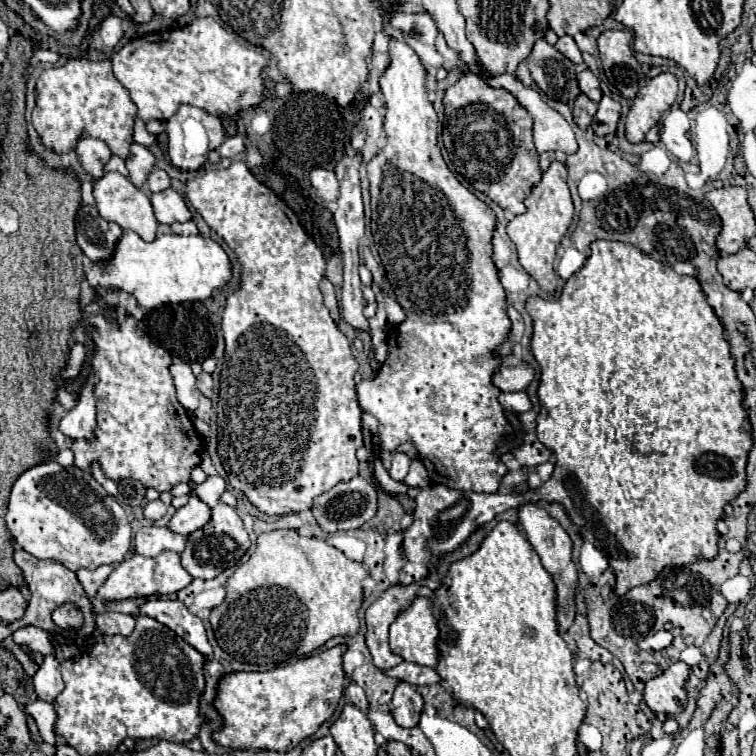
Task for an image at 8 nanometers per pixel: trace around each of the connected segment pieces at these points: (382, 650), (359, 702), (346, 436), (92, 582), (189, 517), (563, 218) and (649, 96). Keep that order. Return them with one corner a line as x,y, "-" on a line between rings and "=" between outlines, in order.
426,578
419,583
411,585
401,585
395,583
387,587
377,601
365,611
365,623
367,623
367,635
365,643
369,647
369,653
373,657
373,665
381,671
387,671
395,665
399,665
403,659
399,655
393,655
389,649
389,625
395,621
395,617
415,599
417,589
421,586
437,589
440,580
=
349,681
347,689
345,689
345,697
347,697
347,701
349,701
351,705
355,705
355,707
359,707
363,713
367,713
367,707
369,707
367,695
365,695
365,691
363,691
355,681
=
243,161
231,163
227,169
213,169
203,175
197,175
193,179
185,181
185,193
189,203
195,207
195,211
205,219
205,223
233,249
239,265
241,265
241,283
239,287
227,295
227,305
223,311
223,333
225,333
225,361
221,365
221,391
219,391
219,403
217,403
217,433
219,433
219,457
223,463
223,469
227,471
227,479
233,489
241,491
261,513
267,515
287,515
287,513
299,513
305,509
311,509
313,499
321,493
329,491
341,481
349,481
357,477
359,473
359,461
355,457
355,451
363,445
363,433
361,433
361,407
357,401
357,391
353,383
353,375
359,369
357,359
351,353
351,345
347,337
337,329
333,323
325,303
323,295
319,291
319,281
325,277
325,259
315,241
303,231
299,219
295,213
289,211
285,201
281,201
269,187
259,183
249,167
=
111,565
97,567
95,571
91,571
91,569
79,569
79,571
77,571
77,579
79,579
79,583
83,585
83,589
85,589
85,593
87,593
89,599
93,599
93,597
97,595
99,587
105,583
105,579
109,577
111,571
113,571
=
191,493
189,503
175,511
167,527
177,535
189,535
199,527
203,527
209,521
209,517
211,517
211,509
195,493
=
553,161
549,165
549,169
543,173
541,183
535,185
531,189
531,195
525,199
525,207
527,211
523,215
515,215
507,223
507,235
517,247
521,267
541,285
541,289
553,295
557,287
557,273
553,269
555,251
573,219
573,201
567,187
567,167
561,161
=
661,73
653,77
645,87
639,89
633,105
627,113
625,137
631,143
643,141
645,133
655,127
663,113
675,103
677,97
677,77
673,73

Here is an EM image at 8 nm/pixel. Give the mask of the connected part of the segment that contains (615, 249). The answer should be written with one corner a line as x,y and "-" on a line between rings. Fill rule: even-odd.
593,241
589,245
589,257
585,265
565,283
561,295
557,299
541,299
537,295
531,295
525,303
525,309
533,319
533,337
529,343
529,353
541,367
541,379
537,387
541,403
541,411
537,415
537,437
555,455
555,471
551,479
537,489
537,495
549,503
561,503
567,509
573,523
581,527
581,535
607,557
617,579
617,595
625,595
627,589
653,581
663,567
679,567
699,559
713,559
717,555
719,539
715,523
723,517
723,507
731,499
735,499
747,483
745,465
747,453
751,449
751,425
747,421
745,409
741,407
741,383
735,377
733,359
729,355
729,343
725,341
723,327
717,315
713,313
711,305
705,301
705,295
697,279
677,275
671,267
655,261
651,255
643,253
631,243
-
577,497
583,499
595,511
595,523
591,519
585,519
581,507
577,505

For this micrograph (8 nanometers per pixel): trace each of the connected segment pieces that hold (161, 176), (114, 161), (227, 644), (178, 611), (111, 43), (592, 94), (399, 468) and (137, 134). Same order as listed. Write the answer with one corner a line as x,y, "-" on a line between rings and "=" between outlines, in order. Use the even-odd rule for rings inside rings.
161,169
151,171
149,177
147,177
147,187
149,187
151,193
159,193
159,191
167,189
169,187
169,175
165,171
161,171
=
116,155
111,156
111,159
109,159
109,163
107,163
107,167
105,167
105,171
119,171
121,175
125,177
129,176
125,160
=
277,529
259,535
255,553
227,579
227,597
211,611
209,621
219,647
237,661
255,665
281,665
289,659
311,653
331,637
357,635
357,611
363,603
363,579
367,577
369,571
363,567
363,563
347,559
343,551
327,541
301,537
297,529
=
149,597
139,607
139,613
153,617
159,623
167,625
171,631
175,631
179,637
183,637
189,645
193,645
199,653
203,653
207,659
211,659
213,649
207,641
203,621
197,615
193,615
183,603
159,599
159,597
=
109,15
101,21
99,25
99,37
103,41
103,45
107,47
115,47
117,41
123,37
123,29
121,29
121,17
117,15
=
589,69
577,73
577,79
579,79
579,89
581,89
589,99
593,99
593,101
599,101
599,99
601,99
599,81
597,81
597,77
595,77
=
393,453
393,463
391,463
391,469
389,469
389,475
395,479
395,481
403,481
407,471
409,471
409,465
411,465
411,459
405,455
405,453
=
139,117
135,119
135,127
133,127
133,141
135,141
135,143
139,143
139,145
145,145
145,147
149,147
151,143
155,143
155,137
147,133
145,123
143,123

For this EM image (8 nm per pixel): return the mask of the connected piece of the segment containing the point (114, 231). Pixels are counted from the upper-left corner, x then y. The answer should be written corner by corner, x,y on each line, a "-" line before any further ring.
95,205
79,207
77,219
75,219
75,229
77,229
79,247
95,263
107,259
113,253
115,241
123,233
123,229
117,223
105,221
97,213

